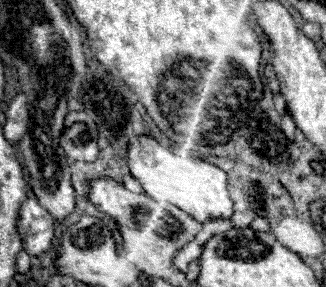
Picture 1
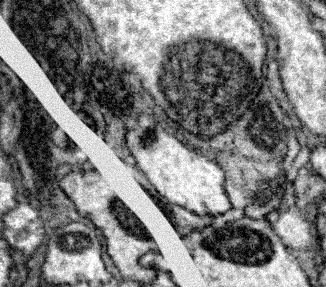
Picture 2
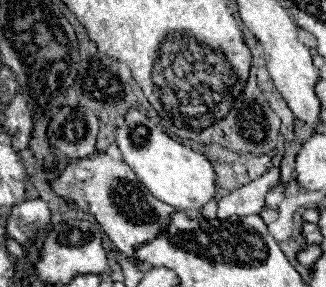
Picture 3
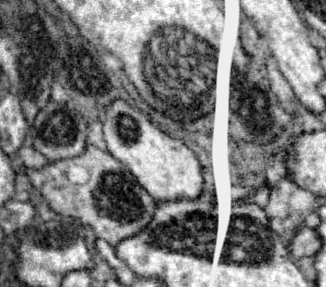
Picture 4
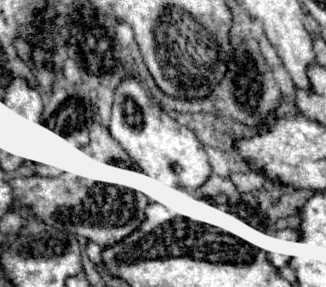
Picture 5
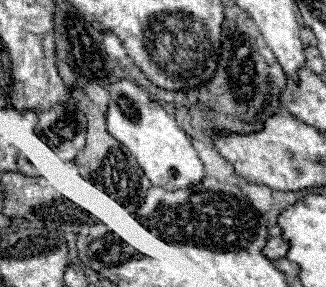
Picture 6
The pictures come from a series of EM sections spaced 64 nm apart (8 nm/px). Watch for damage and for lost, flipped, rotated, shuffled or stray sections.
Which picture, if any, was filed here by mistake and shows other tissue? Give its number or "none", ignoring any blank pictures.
none

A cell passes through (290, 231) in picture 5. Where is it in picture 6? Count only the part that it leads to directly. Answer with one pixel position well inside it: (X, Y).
(276, 248)

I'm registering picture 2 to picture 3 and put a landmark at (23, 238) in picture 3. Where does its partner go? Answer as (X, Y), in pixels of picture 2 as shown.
(16, 243)

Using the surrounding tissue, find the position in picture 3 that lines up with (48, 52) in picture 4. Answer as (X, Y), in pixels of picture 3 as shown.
(57, 52)

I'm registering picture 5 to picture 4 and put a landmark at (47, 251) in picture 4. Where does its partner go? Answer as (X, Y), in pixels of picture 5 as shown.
(52, 259)

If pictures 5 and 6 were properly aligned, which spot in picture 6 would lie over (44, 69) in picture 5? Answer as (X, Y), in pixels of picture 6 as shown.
(42, 78)

